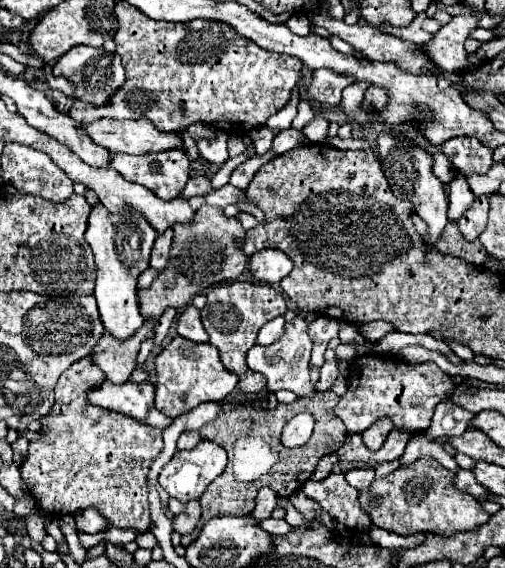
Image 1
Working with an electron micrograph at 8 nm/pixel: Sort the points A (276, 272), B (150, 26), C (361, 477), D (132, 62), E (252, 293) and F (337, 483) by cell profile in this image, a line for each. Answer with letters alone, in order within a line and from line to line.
A
B D
C
E
F

